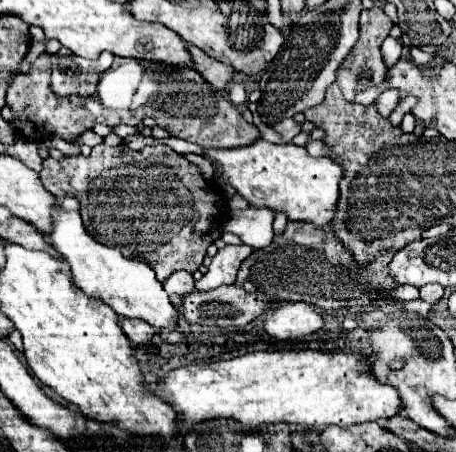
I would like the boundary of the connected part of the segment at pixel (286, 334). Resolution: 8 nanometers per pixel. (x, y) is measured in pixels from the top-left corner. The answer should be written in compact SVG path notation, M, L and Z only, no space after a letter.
M286 302L264 316L264 328L278 340L294 340L320 330L322 316L306 302Z

